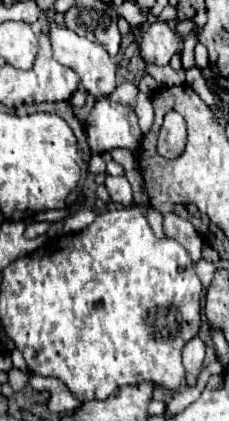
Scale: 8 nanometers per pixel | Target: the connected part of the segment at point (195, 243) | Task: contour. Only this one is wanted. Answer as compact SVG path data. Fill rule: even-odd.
M166 213L164 215L164 233L166 233L166 237L172 237L178 243L182 243L186 247L186 251L190 251L190 257L194 263L202 259L202 237L196 233L196 229L192 227L190 221L180 219L174 213Z

